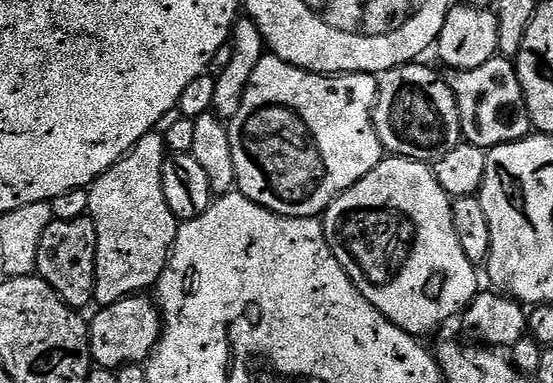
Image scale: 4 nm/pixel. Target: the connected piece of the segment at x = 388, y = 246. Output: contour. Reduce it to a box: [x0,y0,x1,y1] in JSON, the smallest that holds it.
[322,155,478,335]

